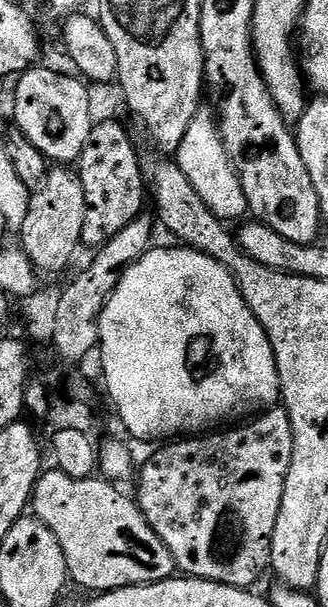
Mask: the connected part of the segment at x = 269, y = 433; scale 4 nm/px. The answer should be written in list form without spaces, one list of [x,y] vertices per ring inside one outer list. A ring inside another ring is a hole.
[[[282,406],[266,409],[259,418],[248,428],[164,443],[138,469],[139,509],[157,538],[165,542],[169,554],[173,554],[176,569],[188,577],[251,590],[263,571],[270,569],[273,526],[277,526],[277,514],[281,514],[285,478],[293,462],[293,426]]]

